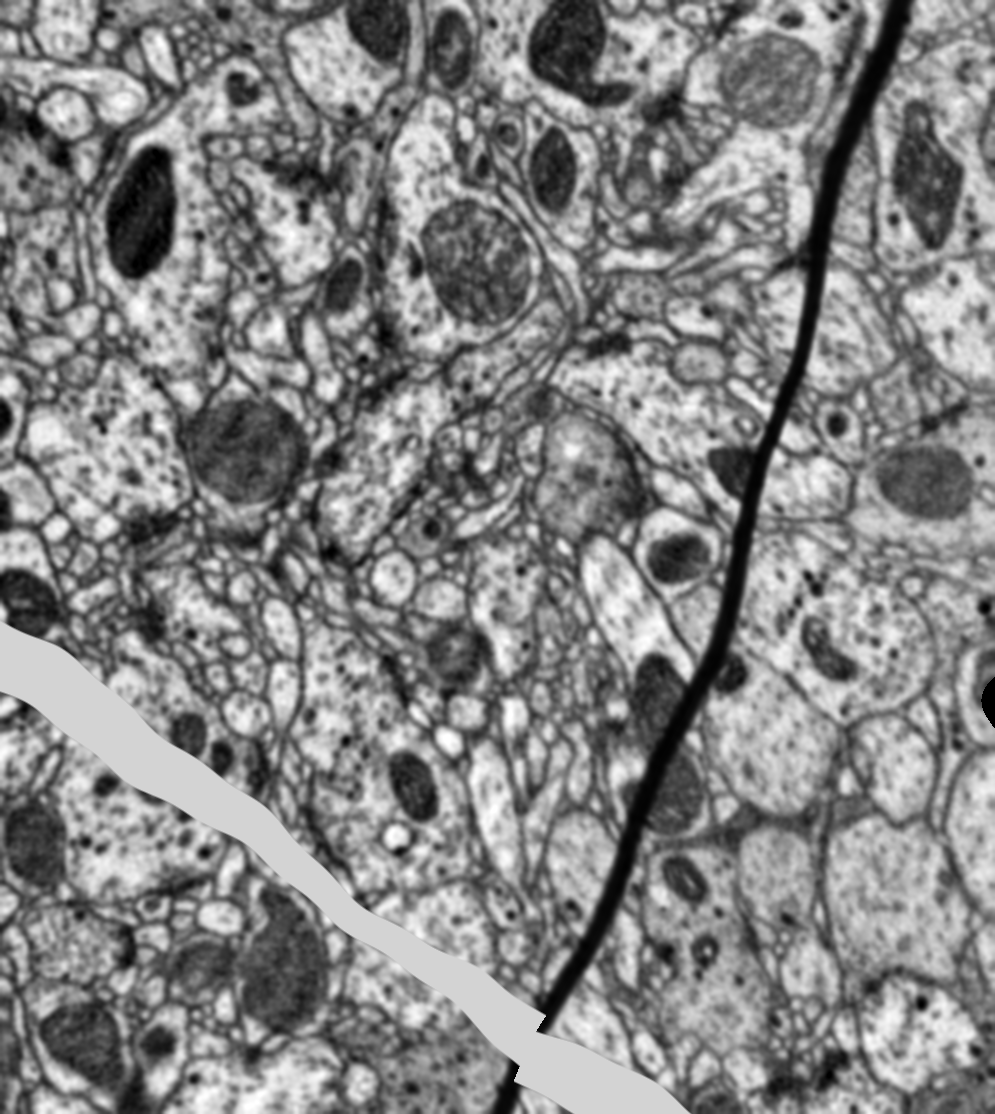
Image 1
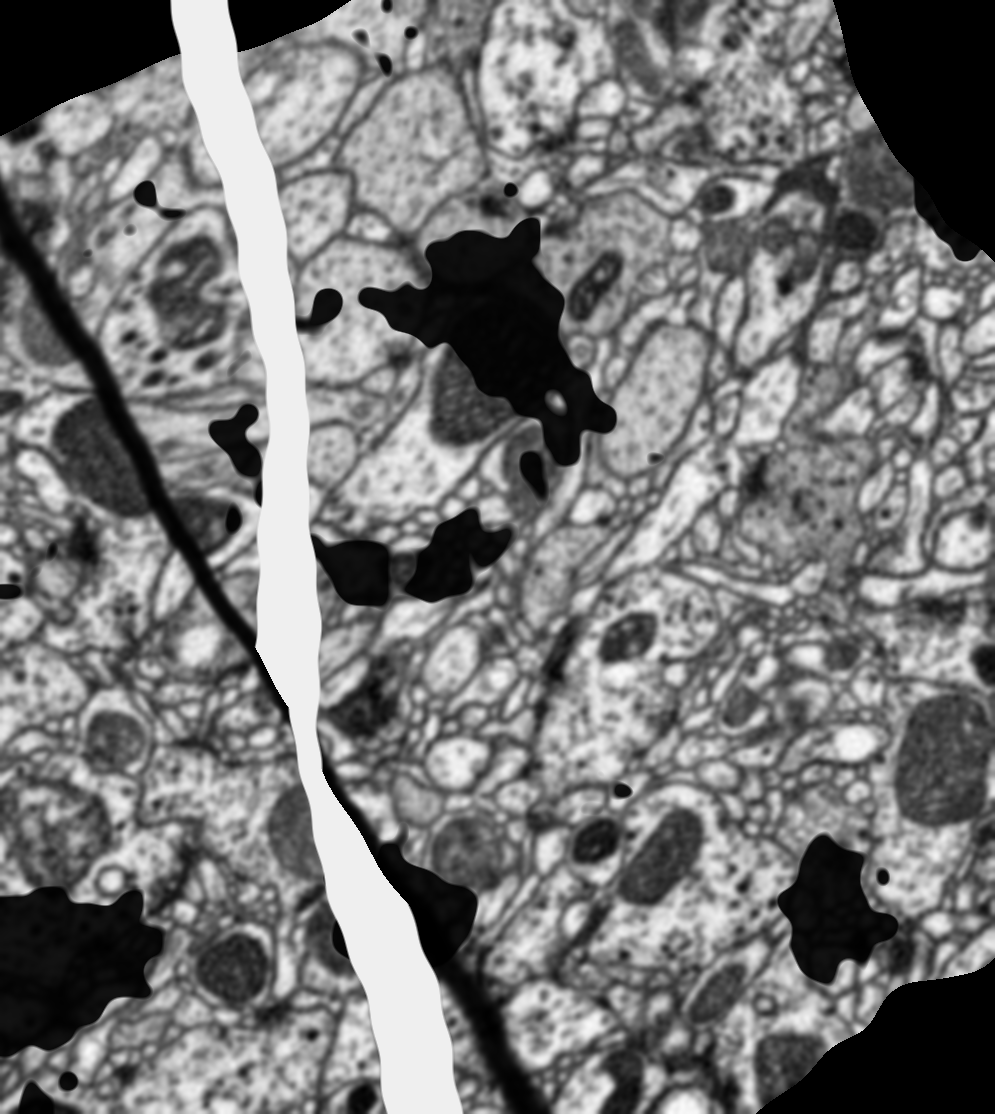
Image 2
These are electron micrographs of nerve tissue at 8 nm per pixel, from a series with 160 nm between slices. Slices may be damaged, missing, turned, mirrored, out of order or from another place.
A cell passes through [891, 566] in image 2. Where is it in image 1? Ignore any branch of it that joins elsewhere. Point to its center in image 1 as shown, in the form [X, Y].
[360, 1084]

